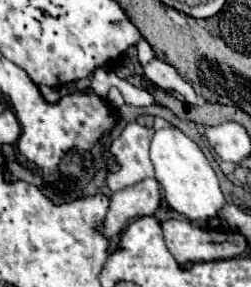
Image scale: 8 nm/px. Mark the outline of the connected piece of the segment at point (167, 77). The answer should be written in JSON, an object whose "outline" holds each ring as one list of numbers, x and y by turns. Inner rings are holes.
{"outline":[[158,55,150,63,144,65,143,71,146,79,150,80,156,86,162,89,174,89,188,103,198,103,198,97,196,97,192,85,180,77,180,73,176,71,174,65,170,65,168,61,160,59]]}

